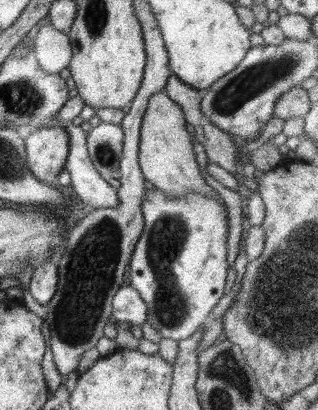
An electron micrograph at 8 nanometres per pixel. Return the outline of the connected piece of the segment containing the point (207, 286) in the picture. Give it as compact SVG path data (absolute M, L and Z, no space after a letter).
M150 189L142 201L144 229L130 262L130 286L139 292L147 305L147 322L162 337L177 342L189 338L211 320L211 311L224 295L228 265L229 218L224 204L204 197L202 193L188 193L186 197L170 197L160 189Z

